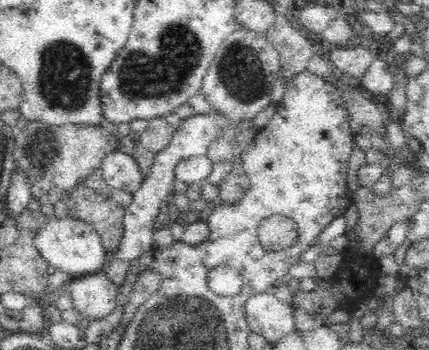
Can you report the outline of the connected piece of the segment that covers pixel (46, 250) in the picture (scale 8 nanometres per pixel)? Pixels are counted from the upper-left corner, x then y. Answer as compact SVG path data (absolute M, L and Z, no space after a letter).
M67 215L60 220L50 218L50 223L40 229L36 246L50 265L74 275L75 278L103 271L112 255L112 252L104 246L98 229L92 223Z

